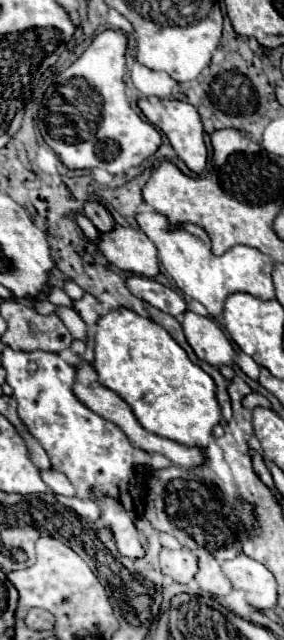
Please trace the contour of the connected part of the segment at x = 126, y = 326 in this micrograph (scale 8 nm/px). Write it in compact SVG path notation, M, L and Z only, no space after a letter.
M119 307L99 317L93 341L93 367L99 383L123 397L147 431L189 447L209 445L211 431L221 419L215 383L161 325L131 309Z

